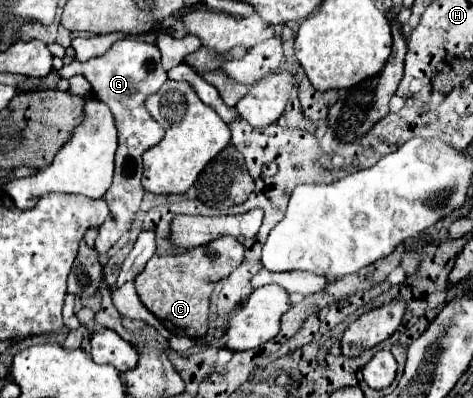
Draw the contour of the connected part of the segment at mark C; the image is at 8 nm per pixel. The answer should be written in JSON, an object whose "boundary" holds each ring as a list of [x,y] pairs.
{"boundary":[[[218,237],[208,245],[188,249],[182,255],[170,255],[170,257],[152,257],[146,265],[146,269],[134,279],[136,293],[142,299],[142,303],[166,325],[166,329],[172,335],[186,335],[192,339],[198,339],[208,329],[208,299],[212,293],[212,287],[216,281],[228,277],[244,259],[244,247],[234,237]]]}

